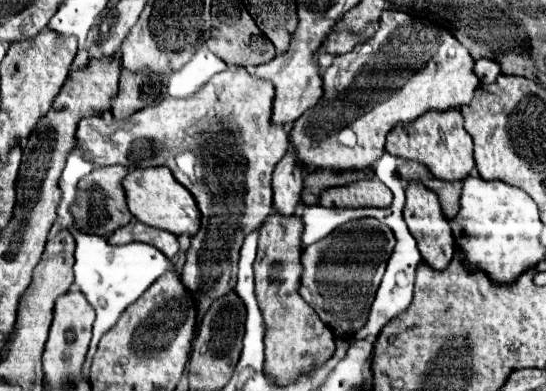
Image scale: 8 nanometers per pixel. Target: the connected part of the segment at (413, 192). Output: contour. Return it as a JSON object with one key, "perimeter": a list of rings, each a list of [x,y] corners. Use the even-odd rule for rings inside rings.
{"perimeter":[[[409,181],[409,185],[407,185],[407,203],[405,203],[403,213],[405,213],[407,227],[409,227],[411,235],[415,237],[415,241],[419,245],[423,261],[427,265],[431,265],[433,269],[443,269],[445,265],[449,265],[449,261],[455,253],[455,237],[451,233],[449,219],[443,215],[439,197],[429,187],[425,187],[423,183]]]}

